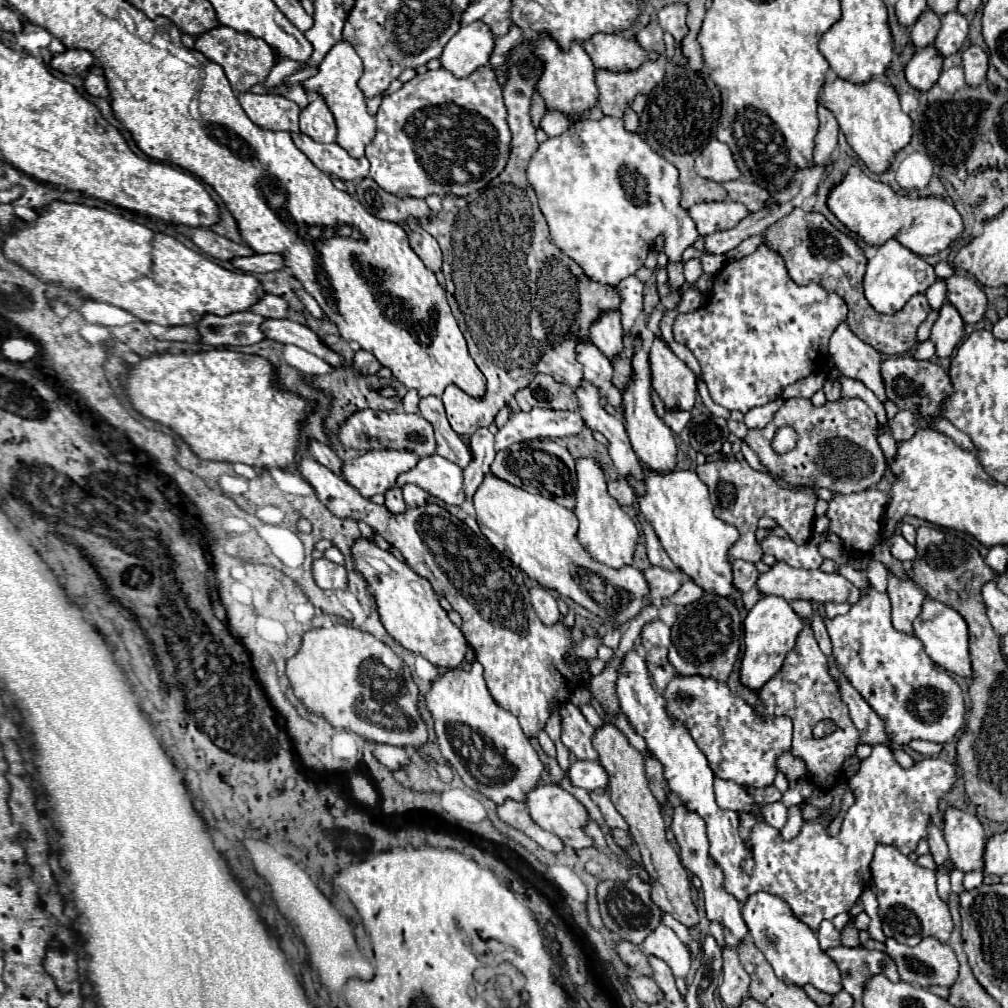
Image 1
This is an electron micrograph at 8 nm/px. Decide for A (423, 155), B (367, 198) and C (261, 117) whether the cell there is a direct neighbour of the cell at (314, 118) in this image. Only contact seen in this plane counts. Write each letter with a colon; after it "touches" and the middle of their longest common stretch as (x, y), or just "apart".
A: apart
B: apart
C: touches (298, 121)

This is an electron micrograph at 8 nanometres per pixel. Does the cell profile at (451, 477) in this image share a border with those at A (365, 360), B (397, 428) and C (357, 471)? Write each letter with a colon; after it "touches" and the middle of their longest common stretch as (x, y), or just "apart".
A: apart
B: touches (427, 455)
C: touches (406, 471)

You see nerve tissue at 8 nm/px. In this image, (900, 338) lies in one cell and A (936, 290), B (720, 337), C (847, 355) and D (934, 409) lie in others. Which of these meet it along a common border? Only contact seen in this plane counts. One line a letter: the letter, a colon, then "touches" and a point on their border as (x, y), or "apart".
A: touches (928, 301)
B: touches (809, 283)
C: touches (862, 339)
D: touches (894, 356)

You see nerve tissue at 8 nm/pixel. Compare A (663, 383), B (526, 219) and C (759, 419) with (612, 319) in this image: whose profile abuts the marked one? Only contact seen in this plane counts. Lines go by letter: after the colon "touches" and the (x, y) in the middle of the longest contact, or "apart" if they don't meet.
A: apart
B: touches (599, 320)
C: apart

